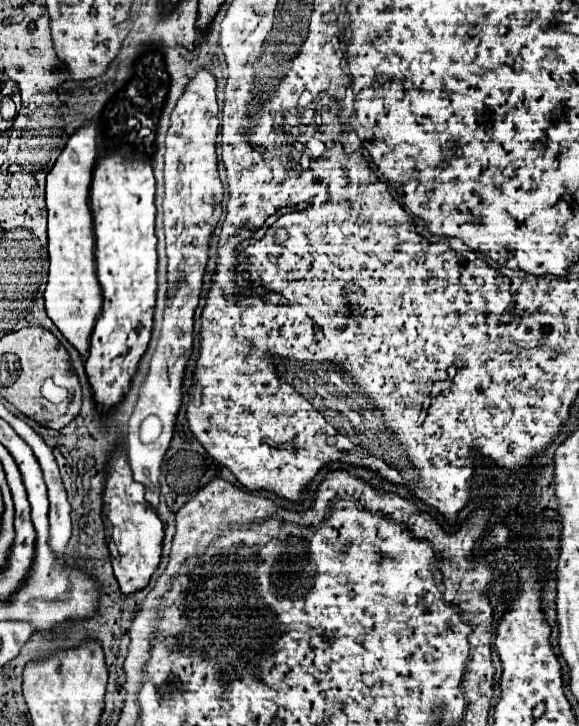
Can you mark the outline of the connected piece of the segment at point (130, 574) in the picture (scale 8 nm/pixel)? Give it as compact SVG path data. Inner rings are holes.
M118 448L108 466L108 480L104 492L102 518L106 526L106 538L110 546L110 558L114 566L116 580L124 594L134 594L148 586L152 574L160 564L164 528L152 506L144 500L144 486L134 482L132 470L126 460L126 450Z

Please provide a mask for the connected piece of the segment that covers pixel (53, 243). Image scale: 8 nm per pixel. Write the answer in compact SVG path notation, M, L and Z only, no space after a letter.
M88 122L68 138L64 152L46 178L48 206L48 256L50 272L46 286L46 312L62 336L86 358L90 334L102 310L102 288L96 278L94 220L90 210L90 184L98 160L98 126Z

